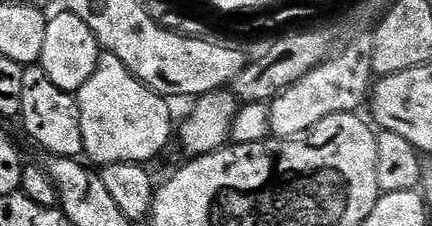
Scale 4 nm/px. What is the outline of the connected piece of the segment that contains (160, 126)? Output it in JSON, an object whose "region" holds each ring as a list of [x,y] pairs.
{"region":[[[102,53],[95,76],[75,91],[75,97],[79,104],[79,124],[83,128],[84,157],[94,167],[120,162],[149,164],[152,158],[164,152],[169,137],[172,134],[174,137],[175,122],[173,126],[170,103],[149,86],[144,86],[119,56]]]}

